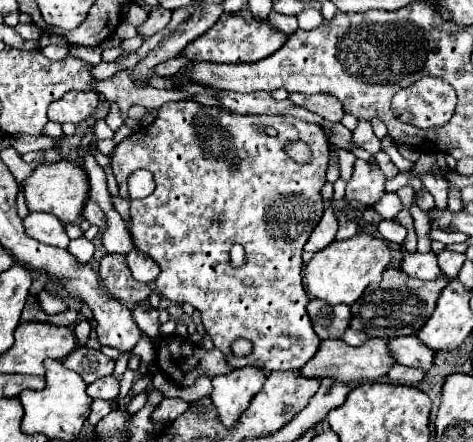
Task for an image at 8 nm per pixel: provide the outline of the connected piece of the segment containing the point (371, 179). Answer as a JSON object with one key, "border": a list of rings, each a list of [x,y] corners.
{"border":[[[356,159],[354,173],[346,185],[346,197],[344,197],[346,209],[354,211],[352,201],[372,207],[384,195],[384,183],[386,177],[378,165],[370,165],[368,161]]]}

